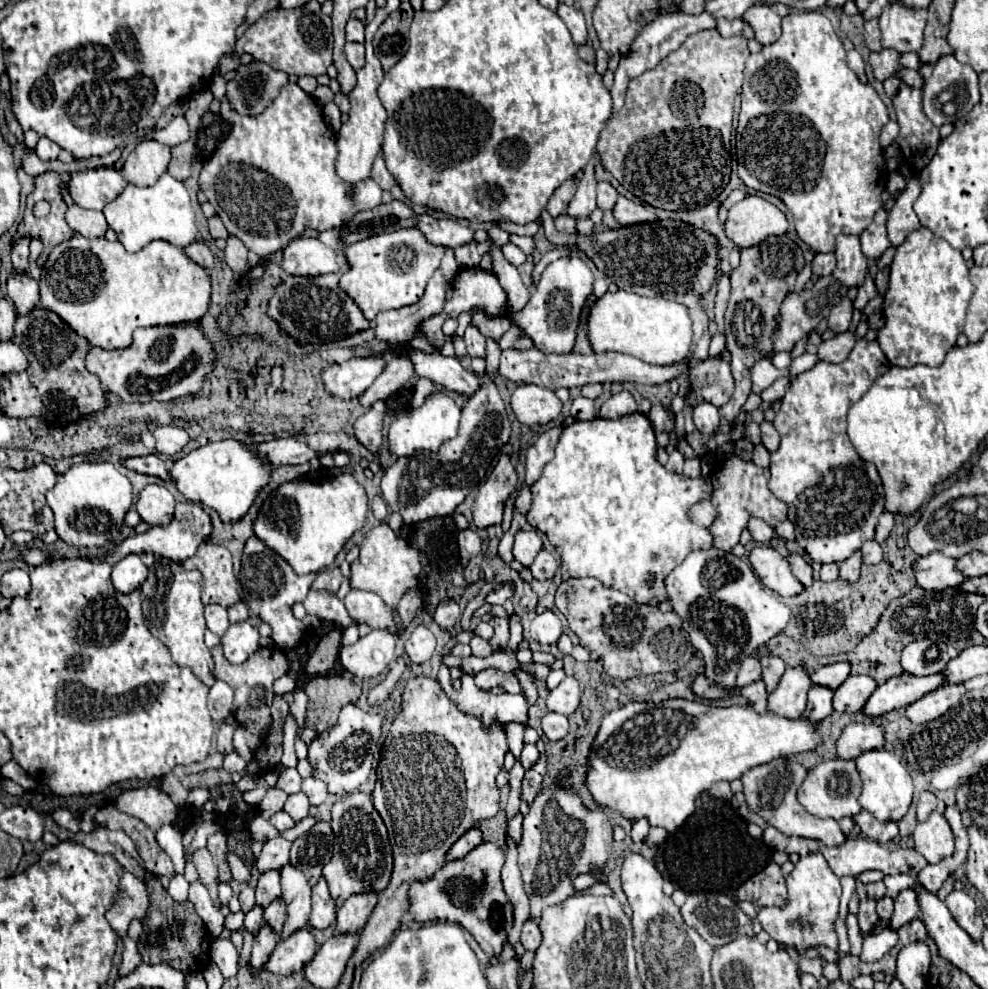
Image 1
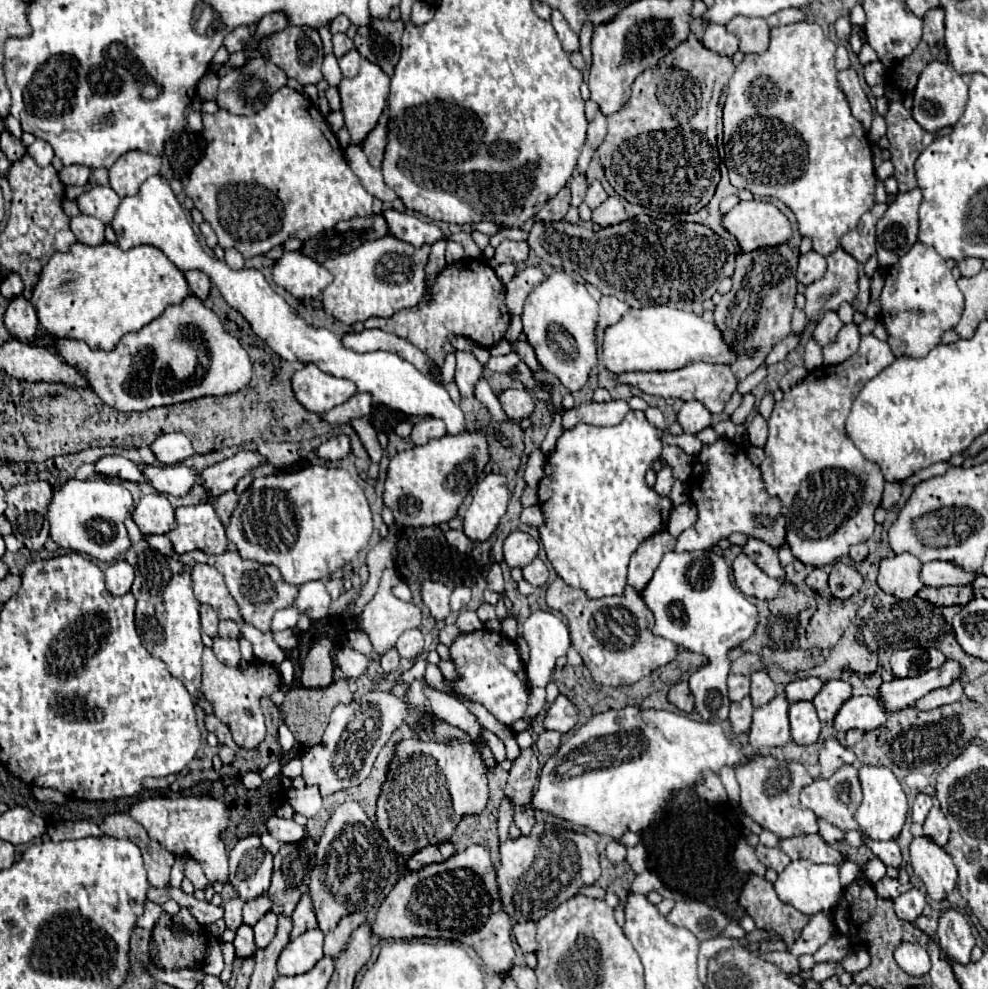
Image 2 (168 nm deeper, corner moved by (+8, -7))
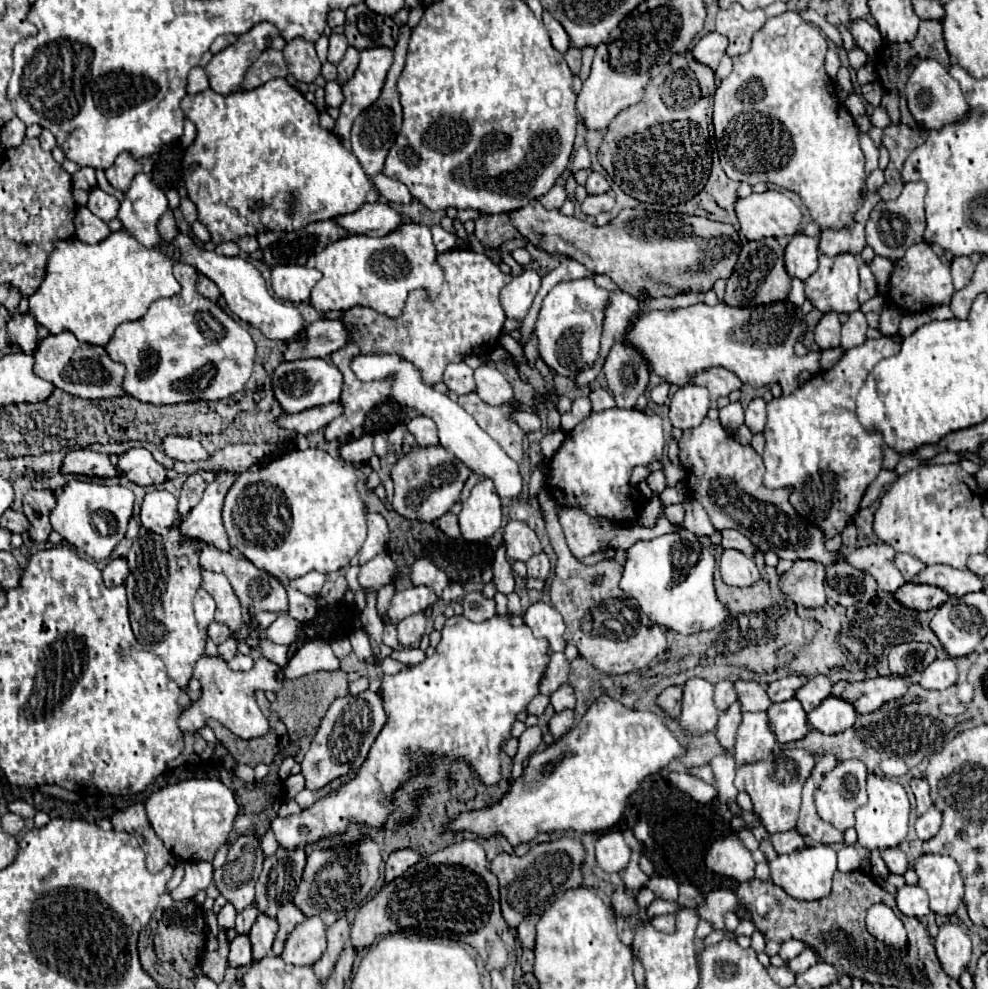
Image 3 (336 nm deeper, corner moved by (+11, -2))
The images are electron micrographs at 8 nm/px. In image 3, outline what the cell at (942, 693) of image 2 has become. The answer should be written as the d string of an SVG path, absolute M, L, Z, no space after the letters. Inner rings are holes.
M936 658L920 676L920 686L928 690L946 690L958 678L954 658Z

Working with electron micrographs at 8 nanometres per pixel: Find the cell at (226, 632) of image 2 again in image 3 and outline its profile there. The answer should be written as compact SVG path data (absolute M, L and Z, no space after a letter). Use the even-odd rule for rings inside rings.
M212 622L212 624L208 626L208 638L210 638L214 644L222 644L230 634L232 634L232 632L230 632L228 626L224 626L224 624Z

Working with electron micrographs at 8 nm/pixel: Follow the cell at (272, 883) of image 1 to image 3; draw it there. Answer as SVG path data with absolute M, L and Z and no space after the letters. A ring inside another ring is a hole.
M254 904L248 906L244 912L240 912L236 916L236 932L238 934L248 934L250 928L252 928L252 924L254 924L254 920L256 920L256 916L258 916L258 910L256 910Z

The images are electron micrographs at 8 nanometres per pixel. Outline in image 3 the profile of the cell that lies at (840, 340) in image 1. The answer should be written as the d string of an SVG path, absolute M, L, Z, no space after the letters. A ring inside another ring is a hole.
M856 310L850 314L848 322L842 326L842 348L850 350L854 346L860 346L866 340L868 322L862 310Z

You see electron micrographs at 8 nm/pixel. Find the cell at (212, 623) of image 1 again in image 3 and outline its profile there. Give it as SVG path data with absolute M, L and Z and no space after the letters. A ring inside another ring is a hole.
M200 588L194 598L194 614L196 614L198 628L204 630L214 620L214 610L216 610L216 606L214 606L212 596L204 588Z

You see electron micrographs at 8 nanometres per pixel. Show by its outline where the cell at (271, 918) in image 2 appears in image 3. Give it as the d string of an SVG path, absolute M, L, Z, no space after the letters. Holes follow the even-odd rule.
M260 914L248 934L250 938L250 944L252 944L252 958L254 960L260 960L264 958L266 954L270 954L270 948L272 948L272 942L274 942L274 936L278 932L278 924L274 918L268 918L264 914Z

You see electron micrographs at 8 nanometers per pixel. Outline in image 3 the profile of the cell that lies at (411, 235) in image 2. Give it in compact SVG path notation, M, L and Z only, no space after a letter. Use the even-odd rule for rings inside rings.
M380 202L362 204L356 212L342 214L334 220L342 222L342 226L350 230L350 234L364 234L364 236L386 236L400 224L410 222L410 218L398 214L394 208Z

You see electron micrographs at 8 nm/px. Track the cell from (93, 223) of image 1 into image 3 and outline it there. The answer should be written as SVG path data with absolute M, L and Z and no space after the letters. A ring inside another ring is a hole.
M86 206L78 208L74 224L76 224L76 238L86 244L98 244L110 234L108 224L102 222L98 216L94 216Z

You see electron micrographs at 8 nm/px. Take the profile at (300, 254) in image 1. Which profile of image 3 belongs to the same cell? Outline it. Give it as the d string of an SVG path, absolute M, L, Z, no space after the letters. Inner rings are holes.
M276 266L272 270L272 290L278 298L288 300L292 304L310 302L310 292L314 284L322 278L322 274L314 268L306 266Z

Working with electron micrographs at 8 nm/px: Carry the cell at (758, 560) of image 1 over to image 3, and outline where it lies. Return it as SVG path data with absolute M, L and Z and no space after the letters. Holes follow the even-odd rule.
M724 550L720 556L720 576L728 586L752 586L758 578L760 572L750 556L746 556L740 550Z

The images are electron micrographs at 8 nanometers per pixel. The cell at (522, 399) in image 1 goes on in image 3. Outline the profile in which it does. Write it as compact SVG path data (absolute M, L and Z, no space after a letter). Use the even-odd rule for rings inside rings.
M482 364L474 370L476 380L476 394L488 404L488 406L500 406L514 398L510 382L498 372L496 368L490 368L488 364Z

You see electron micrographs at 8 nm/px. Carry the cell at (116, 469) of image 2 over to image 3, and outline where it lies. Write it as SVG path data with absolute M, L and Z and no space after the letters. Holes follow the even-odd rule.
M72 450L66 454L62 466L60 466L62 474L80 474L80 476L88 476L88 478L112 478L118 476L120 470L116 470L116 466L112 464L110 456L106 454L98 454L92 450Z

